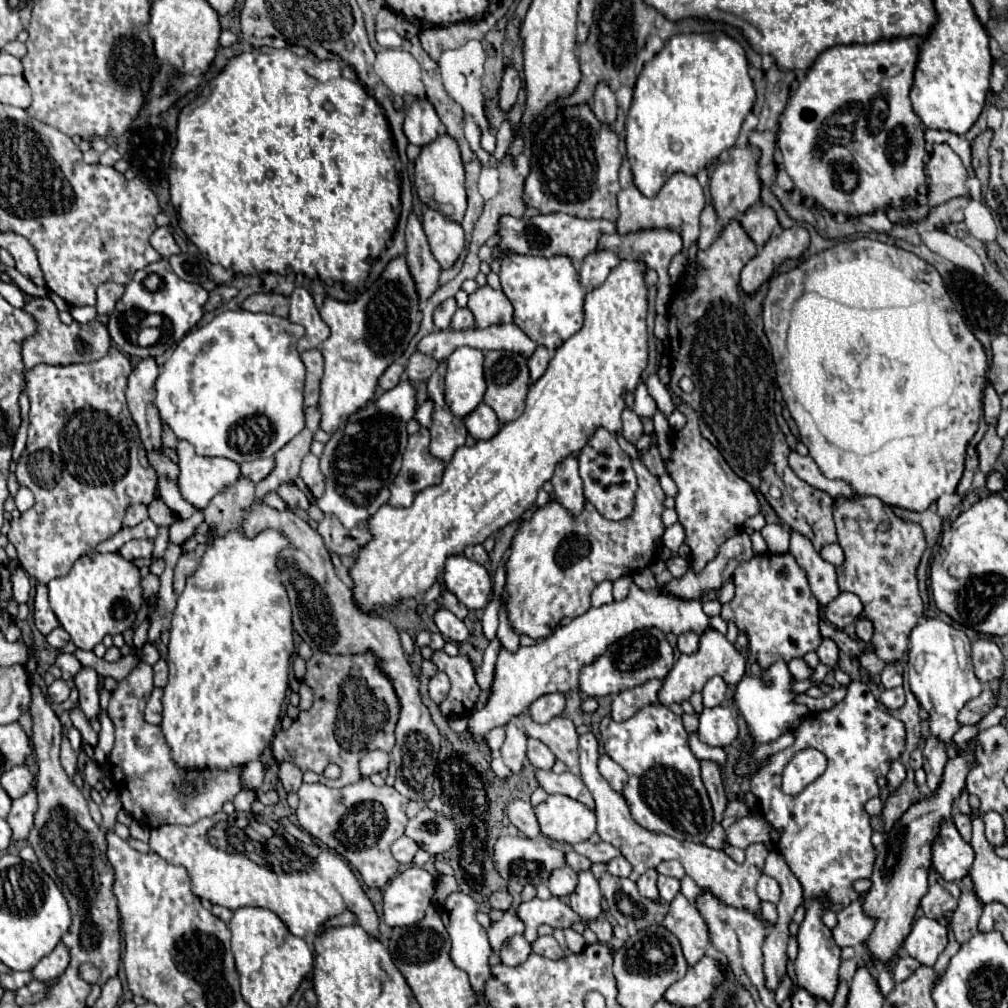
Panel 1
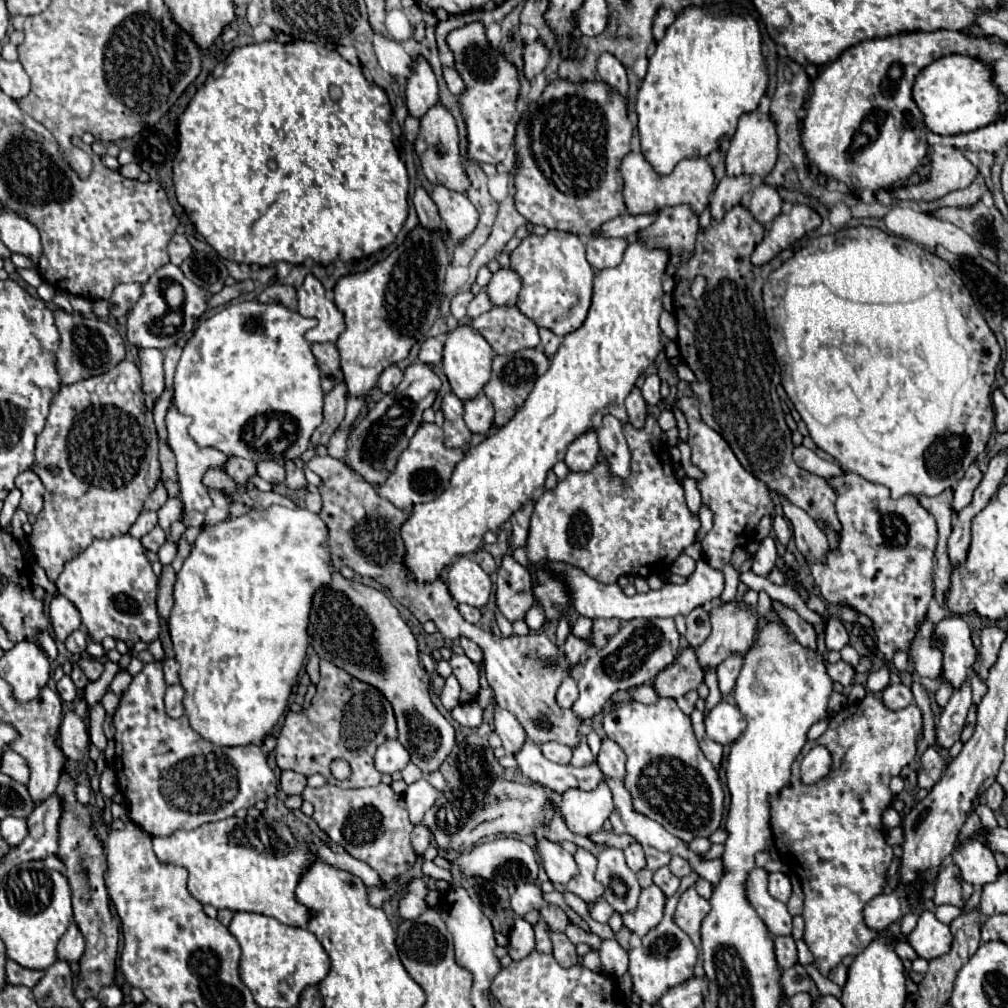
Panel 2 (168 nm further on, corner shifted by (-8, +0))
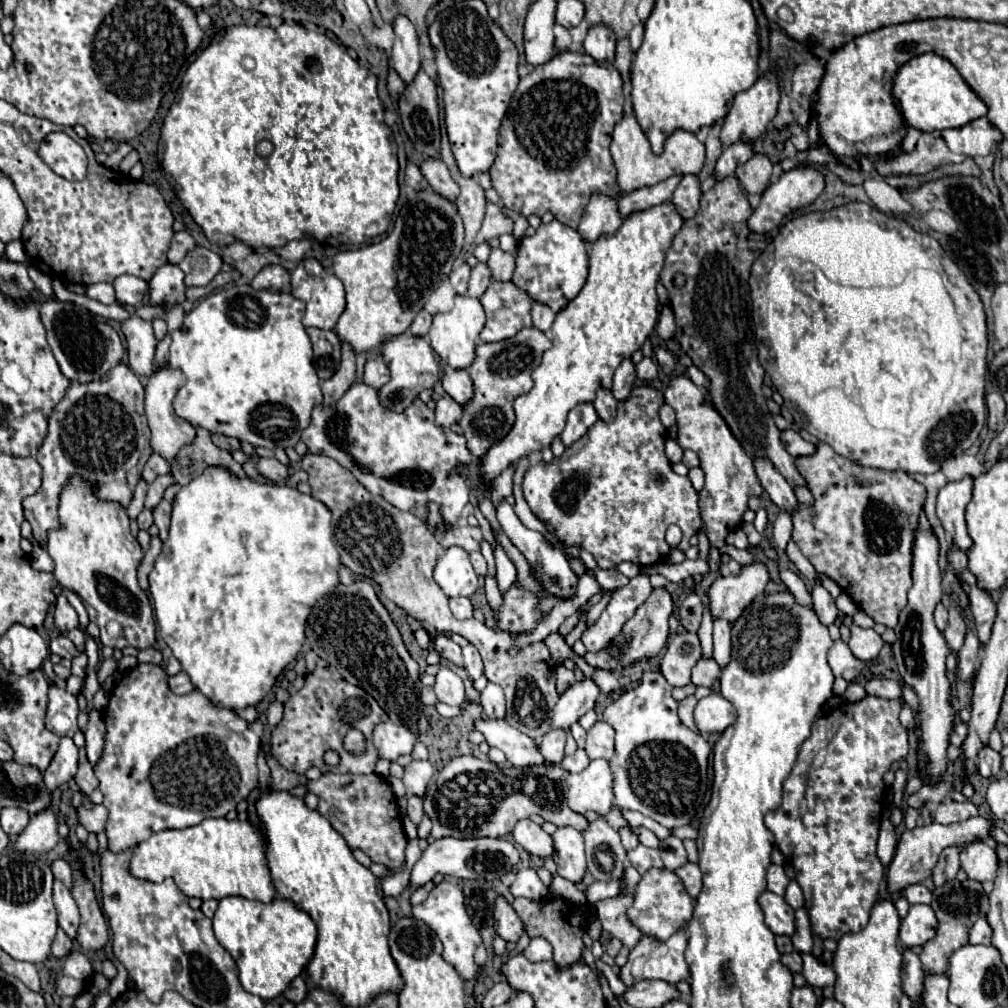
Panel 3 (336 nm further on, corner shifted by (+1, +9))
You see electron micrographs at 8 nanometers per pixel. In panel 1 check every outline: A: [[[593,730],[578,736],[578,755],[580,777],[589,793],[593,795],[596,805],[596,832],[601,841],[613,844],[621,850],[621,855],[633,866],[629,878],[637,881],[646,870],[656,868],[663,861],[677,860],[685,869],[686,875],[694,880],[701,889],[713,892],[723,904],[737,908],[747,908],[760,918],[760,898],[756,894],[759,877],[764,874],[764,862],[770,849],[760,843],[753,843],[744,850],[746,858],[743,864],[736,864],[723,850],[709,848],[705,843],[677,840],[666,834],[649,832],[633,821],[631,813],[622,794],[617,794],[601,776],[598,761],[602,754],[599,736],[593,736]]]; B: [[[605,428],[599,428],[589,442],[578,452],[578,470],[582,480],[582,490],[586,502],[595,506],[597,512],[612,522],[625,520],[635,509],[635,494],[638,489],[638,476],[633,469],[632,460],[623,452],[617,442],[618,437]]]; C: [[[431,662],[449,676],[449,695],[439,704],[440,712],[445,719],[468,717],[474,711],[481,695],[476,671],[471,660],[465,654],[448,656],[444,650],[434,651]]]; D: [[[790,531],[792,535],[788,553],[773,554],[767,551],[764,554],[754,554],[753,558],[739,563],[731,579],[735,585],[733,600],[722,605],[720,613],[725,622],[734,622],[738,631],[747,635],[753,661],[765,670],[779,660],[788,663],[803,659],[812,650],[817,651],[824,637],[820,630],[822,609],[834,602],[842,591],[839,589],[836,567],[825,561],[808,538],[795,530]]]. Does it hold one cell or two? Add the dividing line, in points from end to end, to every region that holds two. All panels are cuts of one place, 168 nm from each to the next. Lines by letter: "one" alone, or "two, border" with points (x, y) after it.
A: one
B: one
C: one
D: two, border (787, 553), (792, 556), (806, 573), (810, 591), (822, 608)

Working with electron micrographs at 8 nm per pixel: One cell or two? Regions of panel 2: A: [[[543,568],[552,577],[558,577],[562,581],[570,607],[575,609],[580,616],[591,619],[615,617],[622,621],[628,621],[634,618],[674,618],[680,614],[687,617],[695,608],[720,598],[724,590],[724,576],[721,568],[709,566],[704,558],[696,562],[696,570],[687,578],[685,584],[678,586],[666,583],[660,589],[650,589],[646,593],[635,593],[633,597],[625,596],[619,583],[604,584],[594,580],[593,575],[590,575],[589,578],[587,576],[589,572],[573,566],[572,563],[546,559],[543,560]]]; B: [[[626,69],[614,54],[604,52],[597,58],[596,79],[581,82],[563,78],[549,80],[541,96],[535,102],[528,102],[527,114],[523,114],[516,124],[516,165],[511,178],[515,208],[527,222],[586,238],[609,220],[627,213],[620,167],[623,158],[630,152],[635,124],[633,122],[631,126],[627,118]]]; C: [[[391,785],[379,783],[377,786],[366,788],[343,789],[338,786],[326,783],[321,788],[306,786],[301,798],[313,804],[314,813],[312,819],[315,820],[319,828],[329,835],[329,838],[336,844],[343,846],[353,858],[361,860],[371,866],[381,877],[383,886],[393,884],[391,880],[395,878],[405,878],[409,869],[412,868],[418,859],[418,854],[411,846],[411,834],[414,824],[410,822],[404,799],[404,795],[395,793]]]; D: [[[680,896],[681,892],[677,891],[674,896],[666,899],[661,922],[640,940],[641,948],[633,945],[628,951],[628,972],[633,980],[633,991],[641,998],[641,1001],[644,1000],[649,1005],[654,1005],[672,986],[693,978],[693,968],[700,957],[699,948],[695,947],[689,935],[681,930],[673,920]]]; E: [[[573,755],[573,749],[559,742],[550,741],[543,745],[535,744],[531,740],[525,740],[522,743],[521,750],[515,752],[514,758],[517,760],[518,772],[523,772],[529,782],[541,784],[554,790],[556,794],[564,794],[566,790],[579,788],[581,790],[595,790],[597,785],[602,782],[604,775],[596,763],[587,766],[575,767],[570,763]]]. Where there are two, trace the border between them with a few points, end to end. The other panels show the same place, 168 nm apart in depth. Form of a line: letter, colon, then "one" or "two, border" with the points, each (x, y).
A: one
B: two, border (596, 79), (601, 79), (615, 90), (626, 95)
C: one
D: one
E: two, border (540, 745), (540, 751), (548, 759), (562, 764), (570, 763)

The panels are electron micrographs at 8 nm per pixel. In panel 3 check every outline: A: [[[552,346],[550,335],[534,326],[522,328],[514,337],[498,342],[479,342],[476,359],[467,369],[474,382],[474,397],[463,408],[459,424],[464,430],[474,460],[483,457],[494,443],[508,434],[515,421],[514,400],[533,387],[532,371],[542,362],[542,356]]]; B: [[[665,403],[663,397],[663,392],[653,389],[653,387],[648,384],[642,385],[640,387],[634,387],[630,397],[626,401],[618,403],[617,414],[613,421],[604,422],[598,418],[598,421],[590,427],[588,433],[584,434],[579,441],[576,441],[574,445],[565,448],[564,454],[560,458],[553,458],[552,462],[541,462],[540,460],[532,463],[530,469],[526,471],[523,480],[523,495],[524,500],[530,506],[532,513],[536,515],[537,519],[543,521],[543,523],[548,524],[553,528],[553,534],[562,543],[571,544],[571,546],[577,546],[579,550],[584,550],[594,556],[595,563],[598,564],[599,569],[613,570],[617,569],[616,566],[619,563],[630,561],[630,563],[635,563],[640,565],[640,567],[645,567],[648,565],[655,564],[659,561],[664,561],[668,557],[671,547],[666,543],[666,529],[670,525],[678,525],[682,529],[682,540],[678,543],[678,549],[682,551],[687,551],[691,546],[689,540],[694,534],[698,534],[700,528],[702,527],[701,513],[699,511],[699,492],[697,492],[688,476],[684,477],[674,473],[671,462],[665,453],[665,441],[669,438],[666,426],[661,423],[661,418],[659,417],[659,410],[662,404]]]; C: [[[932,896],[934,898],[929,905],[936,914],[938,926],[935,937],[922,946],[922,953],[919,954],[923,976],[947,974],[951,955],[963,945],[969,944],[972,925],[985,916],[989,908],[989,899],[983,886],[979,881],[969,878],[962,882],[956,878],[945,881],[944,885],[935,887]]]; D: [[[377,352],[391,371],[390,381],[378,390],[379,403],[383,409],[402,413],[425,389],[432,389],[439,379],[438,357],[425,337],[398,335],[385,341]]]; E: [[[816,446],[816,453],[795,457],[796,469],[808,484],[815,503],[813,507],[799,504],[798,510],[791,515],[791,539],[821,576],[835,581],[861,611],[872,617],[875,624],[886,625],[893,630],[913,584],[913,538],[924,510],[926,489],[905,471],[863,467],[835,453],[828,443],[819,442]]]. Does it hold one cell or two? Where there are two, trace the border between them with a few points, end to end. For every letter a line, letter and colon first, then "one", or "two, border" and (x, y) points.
A: one
B: one
C: one
D: one
E: one

